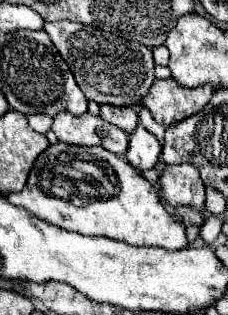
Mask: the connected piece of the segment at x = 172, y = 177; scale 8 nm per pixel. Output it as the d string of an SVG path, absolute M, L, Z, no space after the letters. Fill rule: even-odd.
M191 163L167 165L159 183L163 185L163 197L169 205L193 205L205 209L205 185Z

